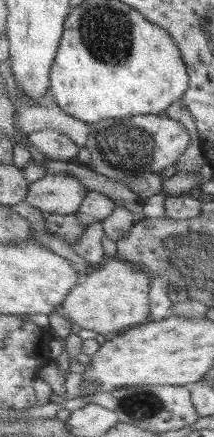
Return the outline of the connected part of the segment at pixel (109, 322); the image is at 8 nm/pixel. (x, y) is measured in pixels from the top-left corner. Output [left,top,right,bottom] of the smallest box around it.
[63,256,151,338]

